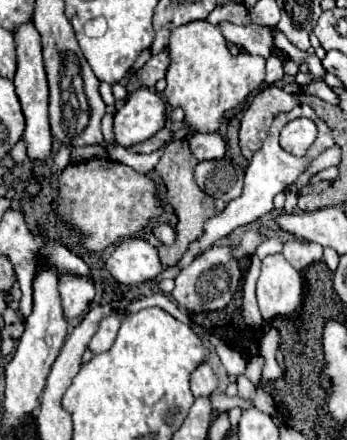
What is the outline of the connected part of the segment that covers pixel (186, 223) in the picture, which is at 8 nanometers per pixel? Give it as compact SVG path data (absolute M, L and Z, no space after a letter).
M174 140L164 148L164 154L156 166L156 172L162 176L164 184L168 186L168 202L170 206L176 210L178 214L178 226L176 226L176 242L172 246L160 246L160 260L166 266L174 266L174 262L178 262L178 258L182 258L182 254L186 252L186 246L190 246L190 242L194 242L194 238L198 238L198 234L202 234L202 226L208 218L216 216L218 208L214 198L210 198L208 194L204 194L198 184L194 182L194 166L196 166L196 158L192 156L190 148L188 148L188 140Z

